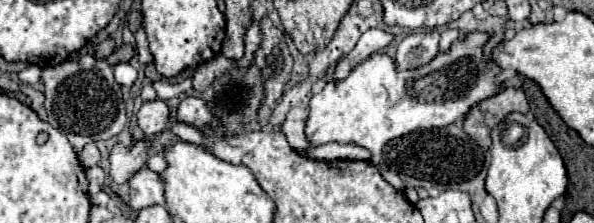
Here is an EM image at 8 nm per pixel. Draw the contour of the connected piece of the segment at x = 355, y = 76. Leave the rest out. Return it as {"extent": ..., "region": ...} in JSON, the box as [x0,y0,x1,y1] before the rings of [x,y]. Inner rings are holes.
{"extent":[305,31,501,188],"region":[[[475,31],[469,37],[455,41],[447,55],[439,53],[429,65],[413,71],[397,71],[395,61],[389,55],[371,55],[365,63],[357,65],[347,79],[337,83],[329,81],[321,93],[311,97],[305,121],[305,137],[309,145],[359,145],[371,151],[372,162],[391,185],[403,188],[397,173],[381,168],[383,145],[417,129],[445,127],[449,123],[463,121],[475,103],[501,91],[499,83],[495,83],[499,69],[495,63],[485,59],[481,51],[487,39],[487,33]]]}

